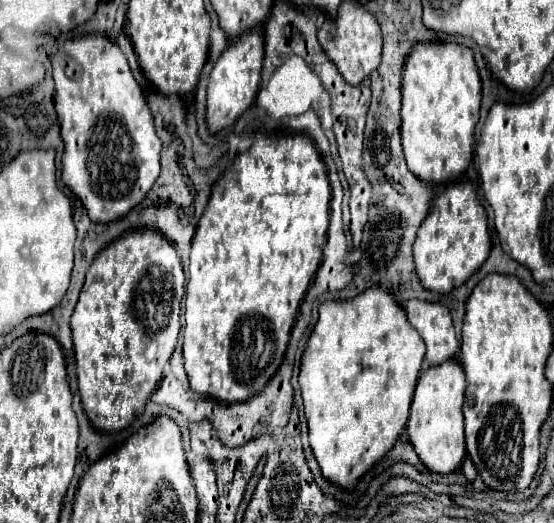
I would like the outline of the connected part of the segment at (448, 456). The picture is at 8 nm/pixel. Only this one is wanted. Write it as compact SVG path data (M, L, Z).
M455 360L439 364L439 368L421 370L411 402L407 420L409 440L421 458L421 462L439 474L449 474L461 466L465 456L465 434L463 434L463 396L465 396L465 372Z

